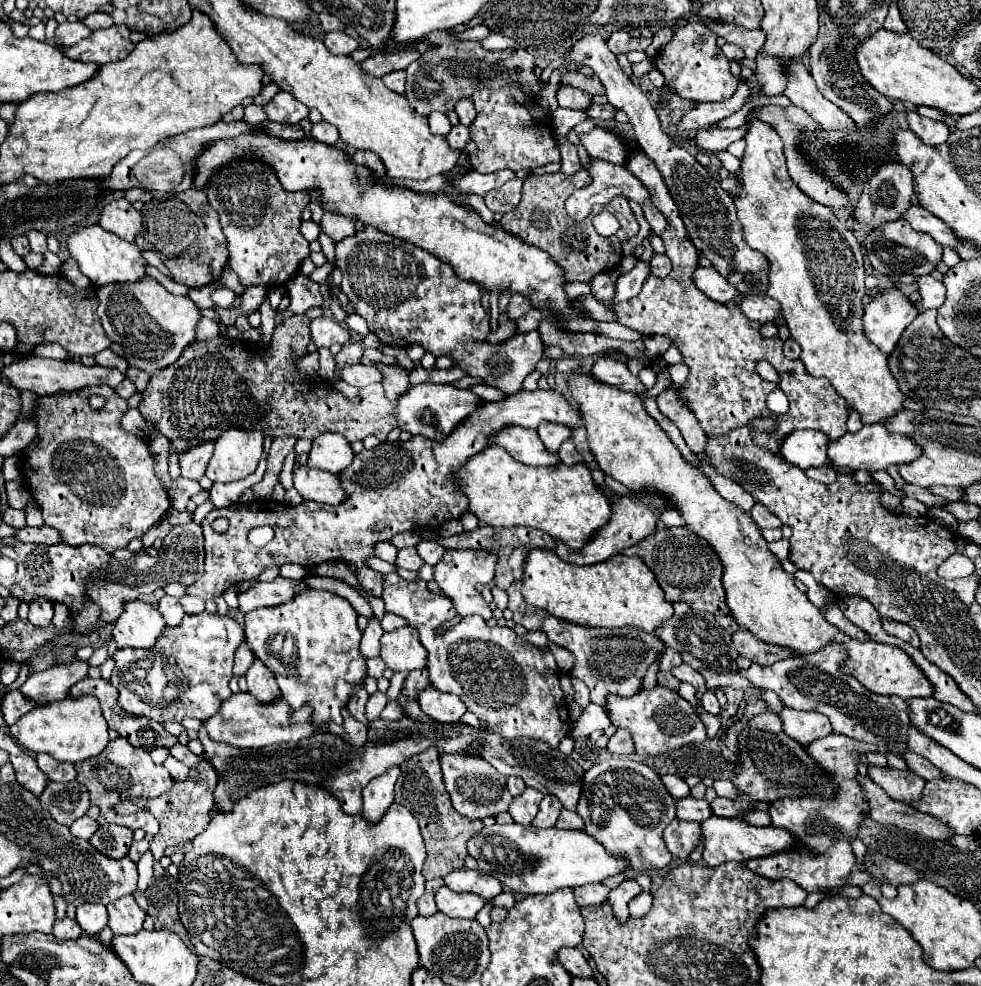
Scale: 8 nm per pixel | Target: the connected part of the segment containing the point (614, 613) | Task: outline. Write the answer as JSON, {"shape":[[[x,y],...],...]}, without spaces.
{"shape":[[[532,548],[524,564],[522,596],[528,604],[546,610],[550,616],[590,628],[638,626],[654,632],[666,622],[674,608],[666,602],[654,572],[638,556],[612,556],[592,566],[576,566],[562,562],[554,550]]]}

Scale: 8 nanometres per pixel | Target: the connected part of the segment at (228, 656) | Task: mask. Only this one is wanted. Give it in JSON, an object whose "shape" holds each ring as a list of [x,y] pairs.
{"shape":[[[202,612],[184,616],[180,626],[168,626],[160,638],[150,650],[126,648],[112,656],[116,668],[110,682],[120,692],[120,706],[136,716],[154,718],[162,724],[214,716],[220,704],[232,696],[228,682],[232,678],[234,652],[244,642],[242,626],[230,616]]]}

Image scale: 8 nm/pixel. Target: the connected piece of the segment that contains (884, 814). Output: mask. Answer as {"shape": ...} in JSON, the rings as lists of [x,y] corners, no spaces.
{"shape":[[[858,776],[858,780],[870,802],[872,820],[892,824],[892,826],[898,826],[908,832],[916,832],[916,834],[922,834],[922,836],[928,836],[934,840],[954,838],[954,834],[950,834],[950,830],[946,830],[946,826],[942,826],[942,822],[938,822],[938,818],[930,818],[930,814],[922,814],[920,810],[914,810],[912,806],[892,800],[878,784],[874,784],[866,776]]]}

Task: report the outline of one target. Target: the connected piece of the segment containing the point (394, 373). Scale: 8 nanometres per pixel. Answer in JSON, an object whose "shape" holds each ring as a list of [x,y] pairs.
{"shape":[[[380,366],[380,370],[384,372],[382,386],[386,390],[386,398],[396,402],[402,394],[406,394],[406,390],[410,390],[408,372],[404,368],[384,368],[384,366]]]}

